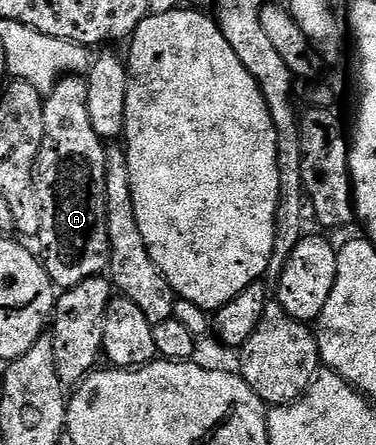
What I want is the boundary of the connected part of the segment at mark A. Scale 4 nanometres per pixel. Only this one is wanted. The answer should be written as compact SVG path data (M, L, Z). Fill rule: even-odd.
M66 76L52 90L48 91L45 98L45 107L43 108L45 135L43 136L43 144L39 148L37 167L33 169L33 184L37 187L37 199L41 209L41 232L39 235L41 250L39 249L39 257L41 263L45 266L45 271L49 273L50 280L58 288L68 288L75 284L83 284L83 280L102 277L109 270L107 200L105 199L105 156L107 146L102 138L97 136L94 129L91 128L90 113L87 112L87 96L88 84L86 79L81 76Z

